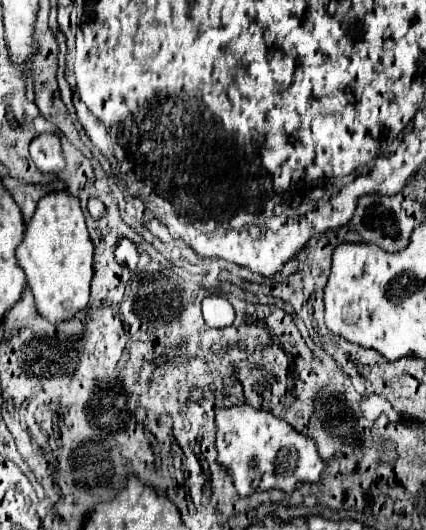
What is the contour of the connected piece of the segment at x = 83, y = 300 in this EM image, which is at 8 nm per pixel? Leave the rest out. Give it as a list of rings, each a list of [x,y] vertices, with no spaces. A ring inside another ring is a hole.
[[[51,192],[39,200],[39,208],[27,222],[23,244],[17,248],[17,264],[27,276],[35,306],[51,324],[71,320],[87,308],[93,280],[93,242],[79,200],[69,192]]]

